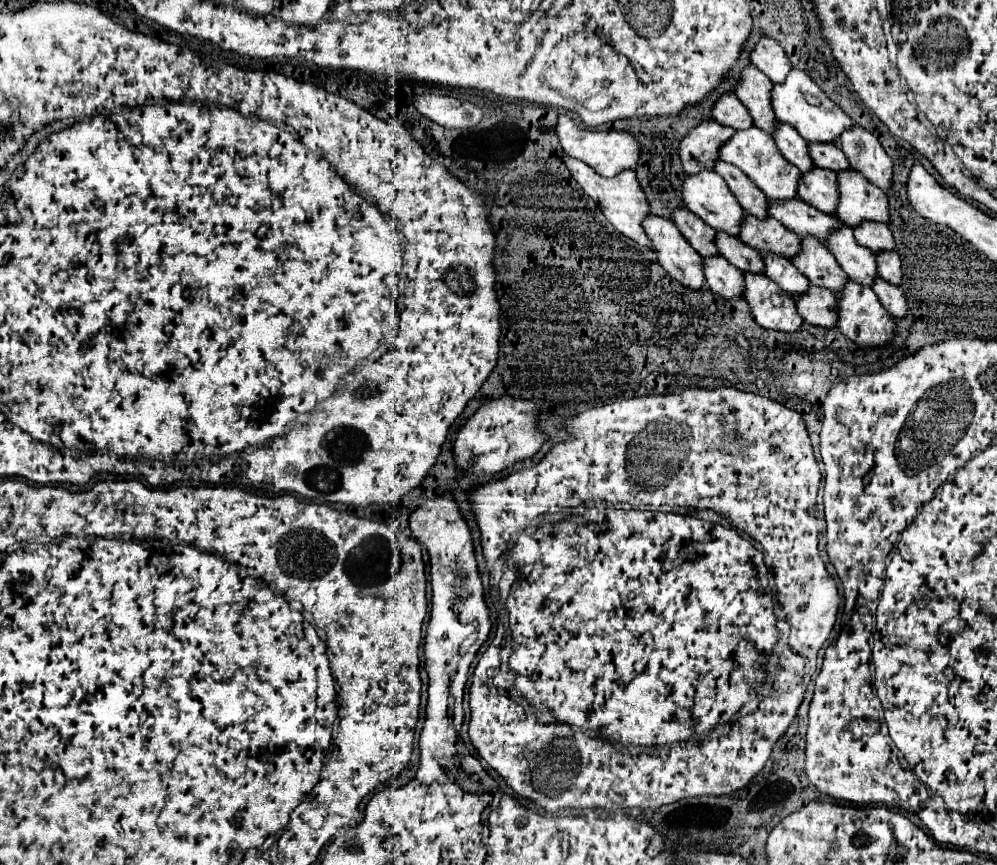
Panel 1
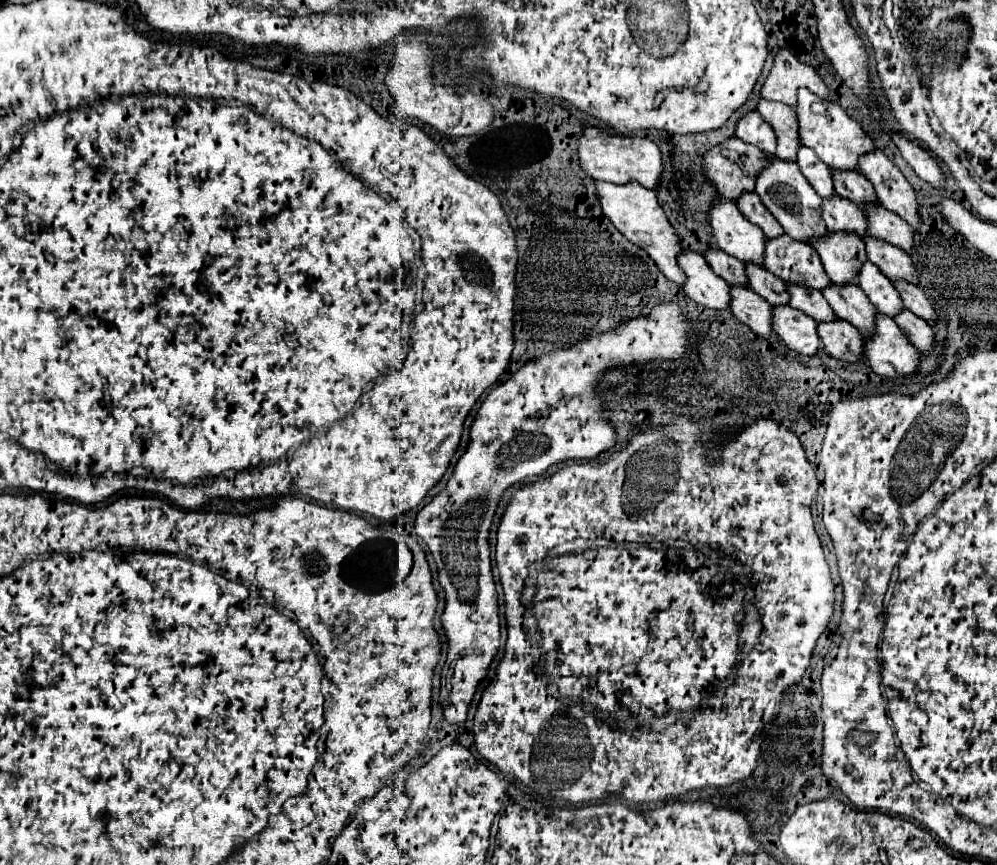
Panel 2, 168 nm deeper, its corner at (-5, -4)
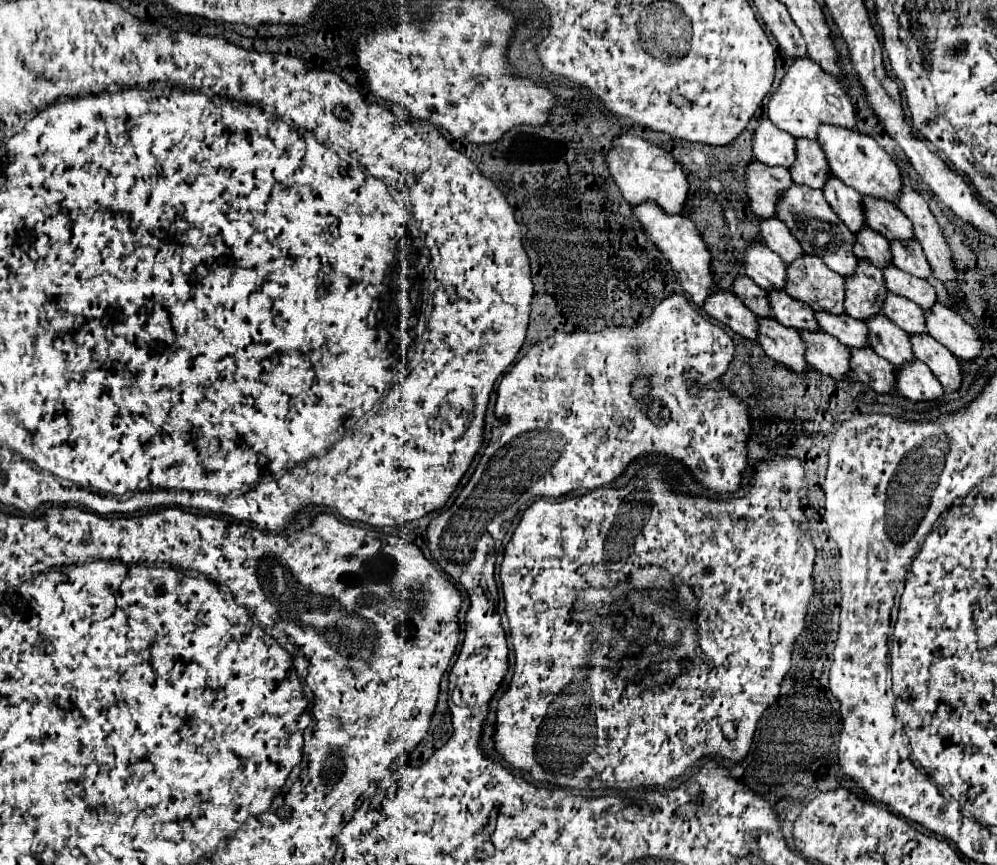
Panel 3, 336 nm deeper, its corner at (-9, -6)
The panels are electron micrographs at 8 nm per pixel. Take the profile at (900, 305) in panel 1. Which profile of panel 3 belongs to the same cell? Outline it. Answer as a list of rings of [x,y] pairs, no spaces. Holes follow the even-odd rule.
[[[909,334],[909,342],[913,348],[913,356],[923,360],[935,378],[947,390],[957,390],[961,384],[961,368],[957,358],[941,346],[931,334]]]

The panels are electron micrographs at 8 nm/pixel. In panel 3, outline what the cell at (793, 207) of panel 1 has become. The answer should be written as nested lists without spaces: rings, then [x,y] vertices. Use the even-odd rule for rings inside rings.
[[[867,258],[857,260],[853,278],[845,278],[845,312],[857,320],[865,320],[881,312],[885,298],[885,280],[877,266]]]

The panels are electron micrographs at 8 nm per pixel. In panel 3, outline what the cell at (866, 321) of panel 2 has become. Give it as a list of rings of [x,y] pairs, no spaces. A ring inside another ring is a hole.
[[[877,314],[873,318],[865,320],[865,326],[869,330],[869,346],[885,360],[893,362],[893,366],[903,364],[905,360],[913,360],[913,352],[909,346],[909,336],[905,330],[889,322],[883,314]]]

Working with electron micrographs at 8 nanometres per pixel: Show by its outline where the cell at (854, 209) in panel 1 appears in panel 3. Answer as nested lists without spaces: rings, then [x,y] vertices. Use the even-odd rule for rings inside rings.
[[[891,242],[891,254],[893,254],[893,264],[913,276],[927,278],[931,274],[931,266],[921,250],[921,246],[915,242]]]

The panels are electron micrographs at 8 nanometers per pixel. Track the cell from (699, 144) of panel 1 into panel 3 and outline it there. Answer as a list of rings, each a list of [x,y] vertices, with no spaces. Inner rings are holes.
[[[753,160],[745,168],[745,182],[747,182],[747,198],[749,208],[761,216],[769,218],[775,216],[775,202],[783,194],[785,188],[791,184],[789,170],[783,166],[765,166]]]

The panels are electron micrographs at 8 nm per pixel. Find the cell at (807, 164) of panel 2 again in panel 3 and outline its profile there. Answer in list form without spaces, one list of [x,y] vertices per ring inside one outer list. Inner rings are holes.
[[[835,174],[829,176],[825,186],[821,188],[825,194],[825,200],[833,208],[833,212],[845,222],[845,226],[853,232],[863,228],[867,224],[863,216],[863,202],[861,194],[849,186],[845,186]]]

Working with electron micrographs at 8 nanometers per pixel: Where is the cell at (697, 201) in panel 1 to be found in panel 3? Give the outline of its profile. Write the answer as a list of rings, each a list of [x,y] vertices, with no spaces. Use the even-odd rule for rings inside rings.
[[[749,242],[745,246],[745,274],[753,278],[763,290],[775,290],[785,286],[785,264],[779,254],[769,250],[765,242]]]

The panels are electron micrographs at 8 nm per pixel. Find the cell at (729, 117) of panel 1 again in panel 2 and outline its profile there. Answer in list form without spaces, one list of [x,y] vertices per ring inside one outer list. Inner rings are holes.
[[[749,112],[747,116],[743,116],[737,124],[737,132],[735,136],[739,140],[745,140],[747,144],[757,146],[761,152],[773,156],[775,154],[775,146],[777,146],[777,138],[773,128],[761,118],[761,114],[757,112]]]

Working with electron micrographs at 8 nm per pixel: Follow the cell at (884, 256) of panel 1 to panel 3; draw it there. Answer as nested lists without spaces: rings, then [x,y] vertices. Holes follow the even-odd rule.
[[[935,302],[929,310],[925,310],[927,332],[947,346],[957,358],[971,360],[979,354],[981,342],[975,330],[963,322],[963,318],[951,308]]]

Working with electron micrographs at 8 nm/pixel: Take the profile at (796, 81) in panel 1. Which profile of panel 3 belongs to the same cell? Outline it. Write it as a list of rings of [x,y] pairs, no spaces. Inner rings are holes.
[[[819,126],[817,142],[825,150],[829,166],[837,178],[841,178],[847,186],[855,188],[859,194],[873,194],[875,198],[883,198],[893,202],[901,190],[901,174],[891,156],[867,134],[859,130],[849,130],[843,126]]]

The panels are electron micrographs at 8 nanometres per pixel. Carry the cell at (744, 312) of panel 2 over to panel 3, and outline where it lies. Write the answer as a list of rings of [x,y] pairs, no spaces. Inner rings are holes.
[[[757,318],[757,324],[757,342],[763,346],[769,358],[797,372],[809,368],[809,364],[805,362],[805,342],[801,340],[797,330],[781,326],[781,322],[777,322],[775,318]]]

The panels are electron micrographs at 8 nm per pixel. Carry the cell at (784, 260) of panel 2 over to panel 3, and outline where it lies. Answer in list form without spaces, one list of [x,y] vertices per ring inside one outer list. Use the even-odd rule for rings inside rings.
[[[805,254],[787,266],[785,292],[813,310],[827,310],[833,314],[843,312],[843,278],[833,274],[815,254]],[[817,302],[817,304],[813,304]]]

